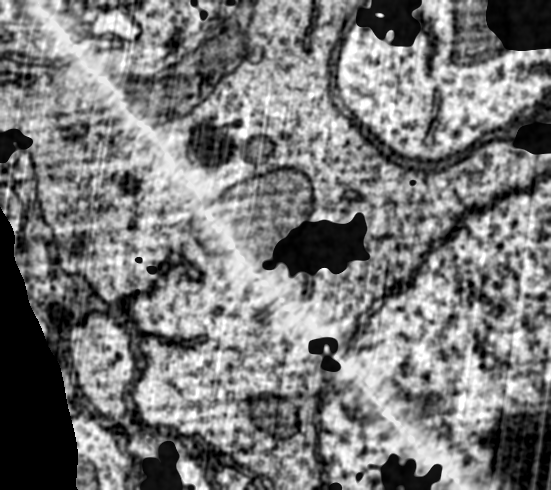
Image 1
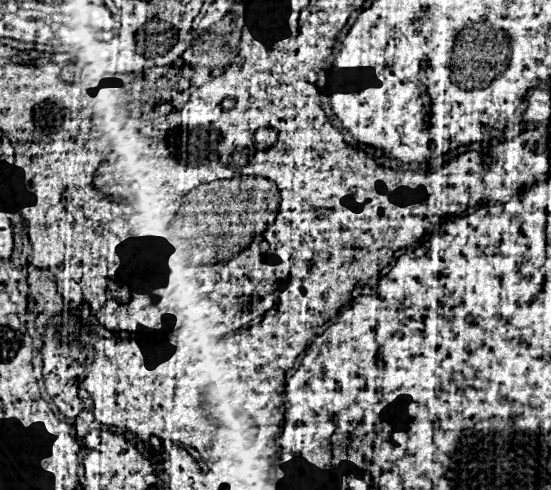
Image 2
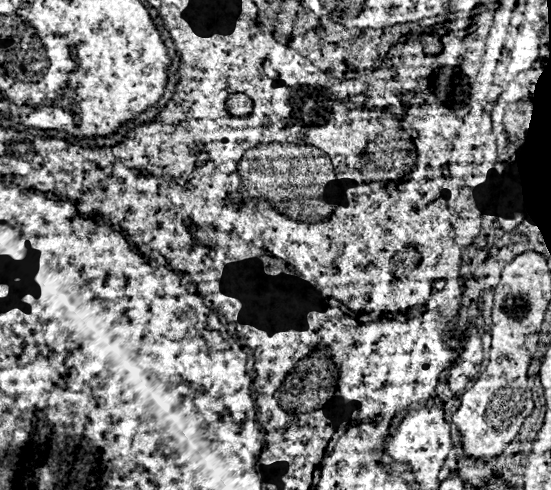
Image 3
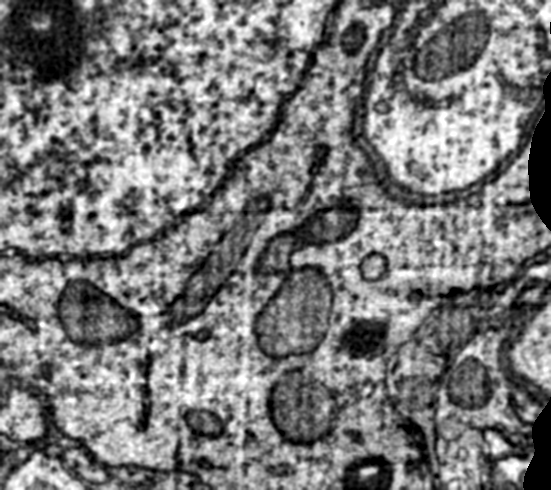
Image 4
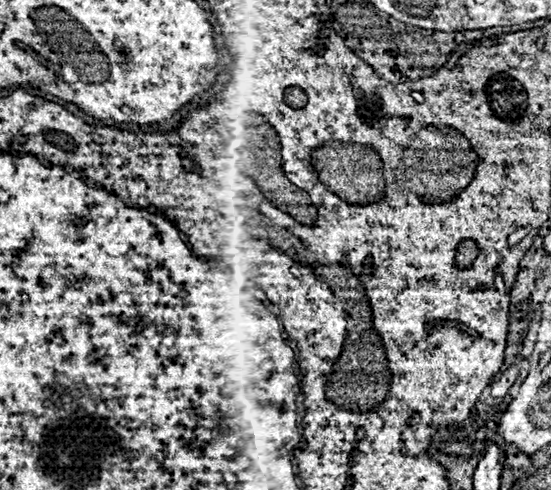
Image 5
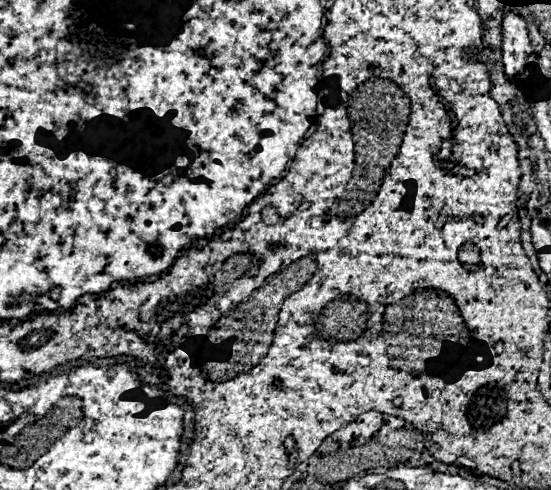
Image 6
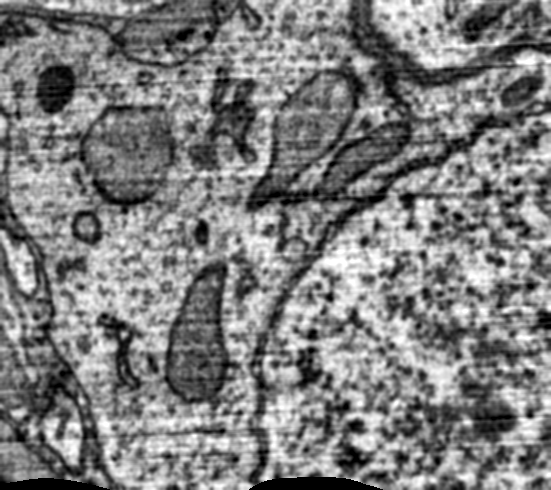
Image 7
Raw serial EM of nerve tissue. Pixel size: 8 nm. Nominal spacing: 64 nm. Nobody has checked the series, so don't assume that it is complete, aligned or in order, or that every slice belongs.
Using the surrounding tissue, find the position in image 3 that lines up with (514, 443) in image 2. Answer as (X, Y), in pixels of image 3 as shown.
(36, 451)

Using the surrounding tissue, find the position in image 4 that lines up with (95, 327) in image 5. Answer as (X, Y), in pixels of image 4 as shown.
(169, 58)

